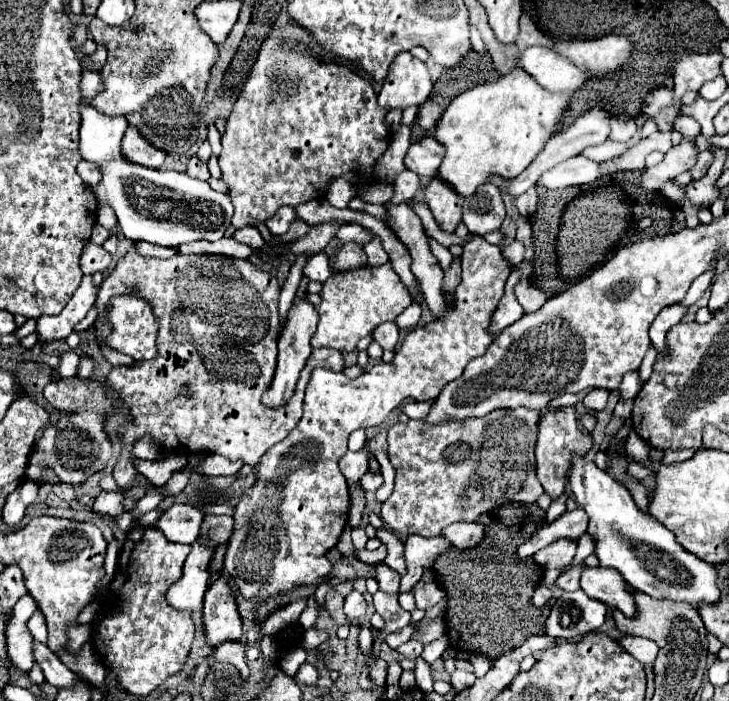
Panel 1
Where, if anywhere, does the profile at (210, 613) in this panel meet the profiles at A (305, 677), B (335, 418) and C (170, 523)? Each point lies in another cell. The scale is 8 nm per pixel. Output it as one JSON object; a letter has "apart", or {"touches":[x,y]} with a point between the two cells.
{"A":"apart","B":{"touches":[227,575]},"C":"apart"}

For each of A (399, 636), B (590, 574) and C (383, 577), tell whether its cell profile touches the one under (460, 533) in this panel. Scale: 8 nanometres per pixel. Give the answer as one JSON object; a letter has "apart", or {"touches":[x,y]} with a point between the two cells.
{"A":"apart","B":"apart","C":"apart"}

